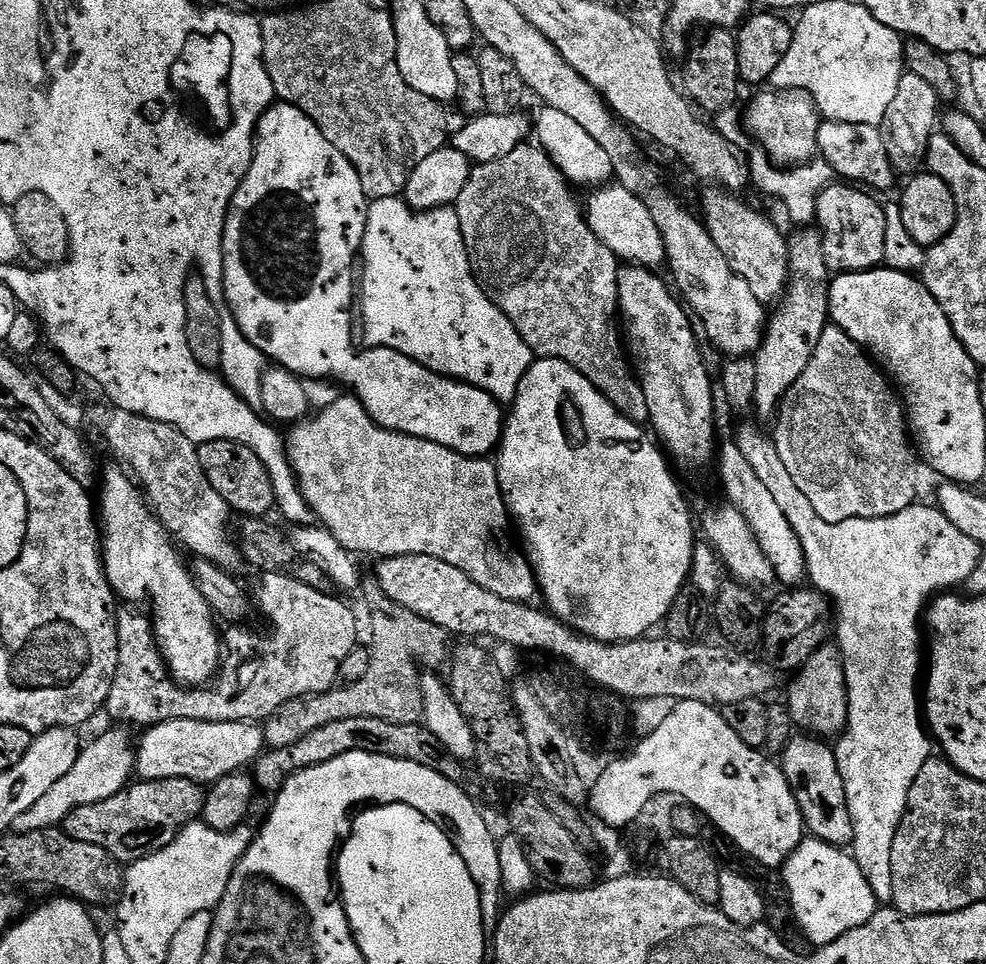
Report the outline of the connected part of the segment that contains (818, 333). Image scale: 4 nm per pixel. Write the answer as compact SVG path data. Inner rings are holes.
M796 230L793 236L790 236L788 240L788 286L786 289L786 295L783 297L782 303L775 309L776 313L771 313L770 319L767 321L764 330L764 340L760 344L760 349L754 353L754 359L756 362L756 369L758 370L758 382L754 386L754 398L756 399L754 405L754 412L757 412L761 416L761 421L771 421L773 417L777 415L778 409L784 396L790 390L790 386L794 386L794 382L798 382L798 378L802 378L802 370L806 370L806 366L810 366L810 358L814 358L814 350L818 350L818 342L822 338L825 328L829 327L830 317L828 314L828 286L830 283L830 273L826 266L826 258L824 257L824 237L820 235L816 230Z

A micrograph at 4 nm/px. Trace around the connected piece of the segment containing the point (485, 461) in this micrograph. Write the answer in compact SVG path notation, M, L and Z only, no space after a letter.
M343 395L326 405L316 417L299 421L286 436L288 461L300 483L301 494L312 507L313 517L334 534L347 552L375 558L410 554L442 558L442 562L458 566L462 574L470 574L478 586L490 590L490 594L498 594L498 598L535 601L536 574L527 555L516 552L508 537L510 513L500 492L495 463L488 458L463 456L446 446L438 446L438 442L391 432L376 422L355 396Z

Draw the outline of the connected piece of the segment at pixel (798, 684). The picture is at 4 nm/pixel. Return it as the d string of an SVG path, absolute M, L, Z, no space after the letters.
M832 642L824 644L798 669L791 680L786 707L792 716L793 725L805 733L815 734L820 738L835 737L845 727L848 718L846 674L840 649Z

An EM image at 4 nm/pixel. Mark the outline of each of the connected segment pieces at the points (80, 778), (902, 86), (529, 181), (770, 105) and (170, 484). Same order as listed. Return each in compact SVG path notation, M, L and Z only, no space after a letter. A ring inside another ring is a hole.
M112 727L116 728L102 733L93 744L85 743L81 747L80 757L78 762L74 762L73 768L63 778L58 778L56 785L44 797L38 798L38 802L34 802L34 806L30 806L30 810L26 810L22 818L16 820L14 828L17 833L60 828L70 810L78 810L78 806L90 806L106 798L114 798L114 794L128 787L136 772L134 740L124 733L127 731L123 727Z
M905 71L898 82L898 91L886 110L886 118L878 125L884 136L886 154L890 158L897 173L916 174L921 171L928 155L928 143L937 131L938 121L942 116L942 102L934 90L925 80L918 78L918 74Z
M525 142L520 145L518 150L506 154L506 158L498 158L489 164L473 167L472 177L466 182L466 190L462 190L462 194L458 194L454 207L458 214L458 222L462 222L462 238L466 242L466 250L472 263L473 273L477 281L483 284L489 298L503 310L506 318L510 318L510 322L518 330L518 334L526 342L526 346L530 346L533 354L545 360L561 360L570 366L574 366L574 370L578 370L578 374L586 377L623 416L630 417L638 425L647 425L649 418L646 394L642 390L640 381L636 378L629 357L626 355L626 344L622 339L622 324L618 319L620 311L618 274L621 265L618 263L617 256L596 237L594 230L588 225L585 209L582 207L581 201L580 204L576 201L576 196L572 193L574 188L570 181L560 173L560 169L548 157L548 153L544 151L543 147L531 148L530 145L531 143Z
M760 90L748 104L742 123L749 137L757 140L769 160L777 166L807 164L818 156L818 130L822 123L814 98L800 90Z
M112 410L108 416L108 425L104 428L104 440L108 443L109 450L121 460L117 461L126 466L127 471L138 481L153 512L165 528L189 553L192 551L195 557L214 562L233 574L239 573L240 567L245 567L246 557L241 545L232 541L232 532L228 529L228 523L234 519L234 513L222 498L222 494L218 494L218 490L210 486L210 478L206 478L206 470L202 470L199 447L190 442L190 438L186 438L182 430L174 430L174 426L166 426L166 422L154 422L150 418Z

